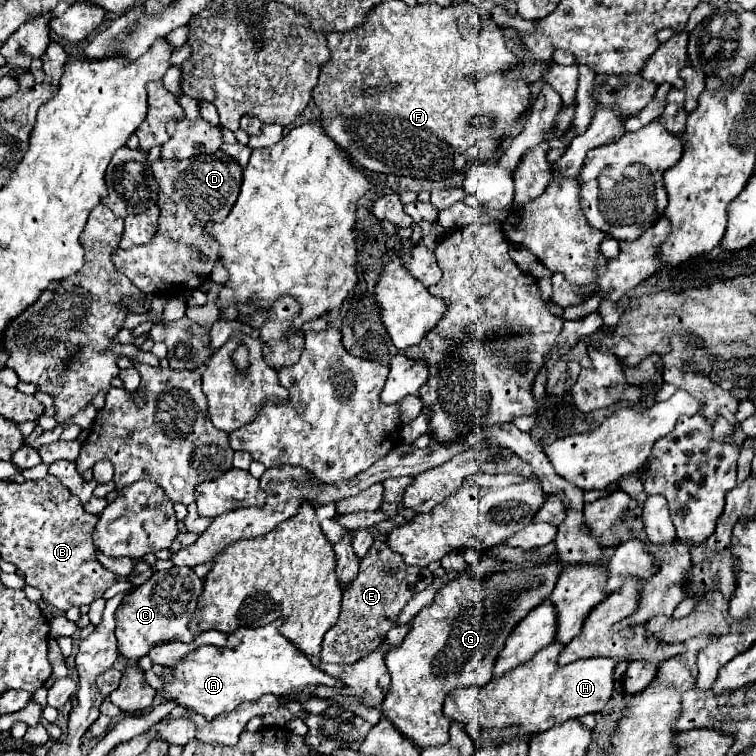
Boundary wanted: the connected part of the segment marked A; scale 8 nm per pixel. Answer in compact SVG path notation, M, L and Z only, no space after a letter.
M271 623L265 627L257 627L257 629L239 629L233 635L229 635L229 639L223 647L203 645L197 651L193 651L191 655L187 655L181 663L175 665L175 677L167 681L167 685L163 689L163 697L173 699L179 705L185 705L187 709L213 721L217 715L233 711L237 705L241 705L245 701L251 701L251 703L259 701L263 695L275 695L277 699L287 699L287 695L301 691L299 701L309 701L311 695L305 695L303 687L319 687L319 685L341 687L341 679L331 677L329 673L315 667L311 663L309 655L303 655L303 651L299 651L295 647L295 643L291 643L289 639L279 635L279 623Z

